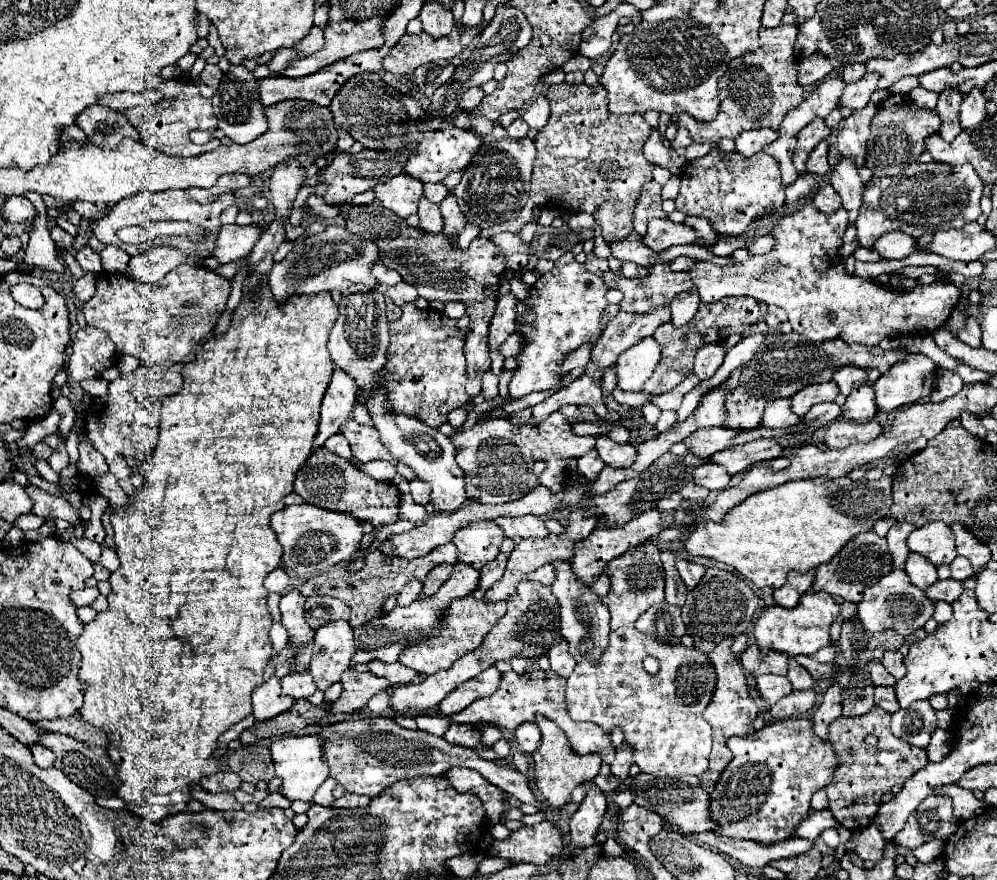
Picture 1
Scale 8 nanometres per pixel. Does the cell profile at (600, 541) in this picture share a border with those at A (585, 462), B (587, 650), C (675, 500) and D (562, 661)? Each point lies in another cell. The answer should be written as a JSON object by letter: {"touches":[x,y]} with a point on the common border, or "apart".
{"A":"apart","B":{"touches":[576,575]},"C":{"touches":[661,511]},"D":"apart"}

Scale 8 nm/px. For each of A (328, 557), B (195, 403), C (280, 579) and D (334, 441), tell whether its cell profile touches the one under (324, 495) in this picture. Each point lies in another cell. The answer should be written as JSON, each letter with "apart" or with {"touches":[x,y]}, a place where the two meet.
{"A":{"touches":[335,510]},"B":{"touches":[299,468]},"C":"apart","D":{"touches":[335,453]}}

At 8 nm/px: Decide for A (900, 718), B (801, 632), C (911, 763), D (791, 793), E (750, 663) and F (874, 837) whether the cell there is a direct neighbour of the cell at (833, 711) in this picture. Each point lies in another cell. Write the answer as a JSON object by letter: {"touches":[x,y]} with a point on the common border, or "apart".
{"A":"apart","B":"apart","C":{"touches":[829,724]},"D":{"touches":[816,733]},"E":"apart","F":"apart"}

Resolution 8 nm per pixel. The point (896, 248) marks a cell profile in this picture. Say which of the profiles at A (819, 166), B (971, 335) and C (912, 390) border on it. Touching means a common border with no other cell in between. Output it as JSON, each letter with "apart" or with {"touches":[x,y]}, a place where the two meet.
{"A":"apart","B":"apart","C":"apart"}

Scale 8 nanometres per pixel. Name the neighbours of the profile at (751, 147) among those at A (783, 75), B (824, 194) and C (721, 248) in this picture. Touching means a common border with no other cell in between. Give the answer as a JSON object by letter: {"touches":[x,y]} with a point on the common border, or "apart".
{"A":{"touches":[755,128]},"B":"apart","C":"apart"}

